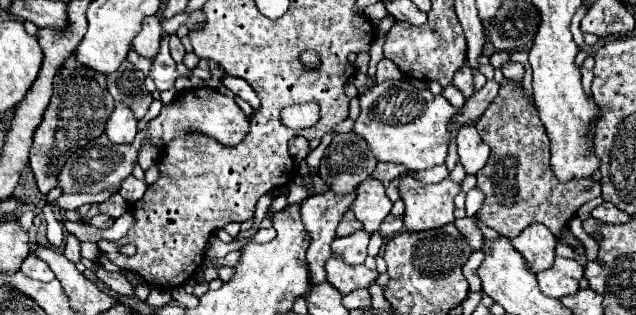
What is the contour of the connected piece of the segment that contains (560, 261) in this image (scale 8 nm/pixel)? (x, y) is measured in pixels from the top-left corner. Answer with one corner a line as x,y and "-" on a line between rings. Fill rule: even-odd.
556,256
554,266
544,272
538,272
536,278
538,278
540,290
546,296
562,298
562,296
574,294
578,290
578,282
580,282
582,274
584,274
584,268
576,260

